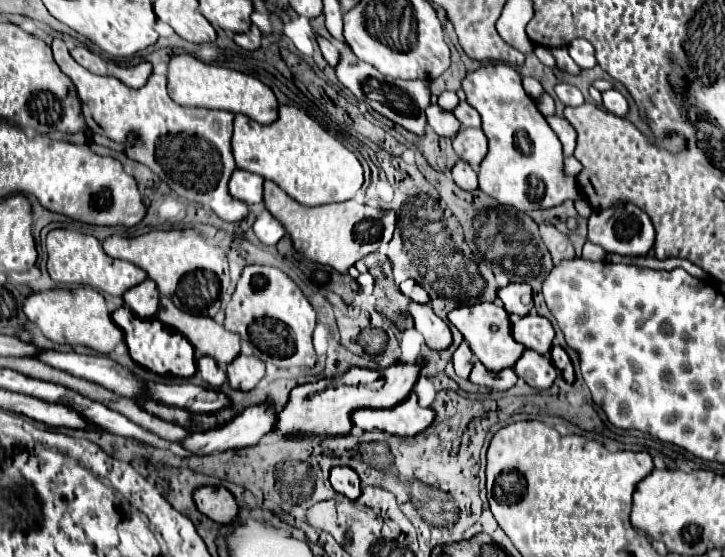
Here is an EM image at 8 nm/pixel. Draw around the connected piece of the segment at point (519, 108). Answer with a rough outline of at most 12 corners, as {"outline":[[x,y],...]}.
{"outline":[[522,76],[462,80],[488,154],[478,186],[522,212],[580,200]]}

